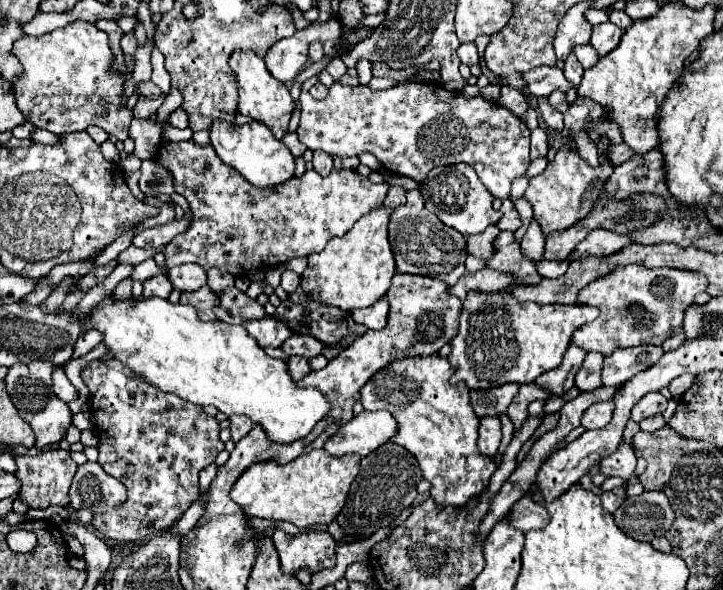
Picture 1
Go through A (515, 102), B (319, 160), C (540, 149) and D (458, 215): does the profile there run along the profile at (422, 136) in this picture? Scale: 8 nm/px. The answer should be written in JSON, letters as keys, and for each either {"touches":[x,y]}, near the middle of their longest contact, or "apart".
{"A":{"touches":[507,109]},"B":{"touches":[324,152]},"C":{"touches":[529,145]},"D":{"touches":[471,167]}}

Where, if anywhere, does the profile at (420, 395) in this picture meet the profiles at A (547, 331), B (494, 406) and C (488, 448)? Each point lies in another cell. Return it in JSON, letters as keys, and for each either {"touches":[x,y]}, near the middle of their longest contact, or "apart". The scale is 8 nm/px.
{"A":{"touches":[452,375]},"B":{"touches":[471,405]},"C":{"touches":[477,440]}}

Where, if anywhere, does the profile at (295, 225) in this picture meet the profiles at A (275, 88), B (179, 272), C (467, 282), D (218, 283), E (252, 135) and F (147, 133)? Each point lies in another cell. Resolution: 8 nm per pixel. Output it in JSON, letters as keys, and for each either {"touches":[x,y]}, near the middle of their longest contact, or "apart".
{"A":"apart","B":{"touches":[186,263]},"C":"apart","D":{"touches":[221,271]},"E":{"touches":[243,175]},"F":{"touches":[158,149]}}

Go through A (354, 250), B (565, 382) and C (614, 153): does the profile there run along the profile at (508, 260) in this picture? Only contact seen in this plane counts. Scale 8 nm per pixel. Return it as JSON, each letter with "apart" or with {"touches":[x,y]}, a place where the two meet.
{"A":"apart","B":"apart","C":"apart"}

